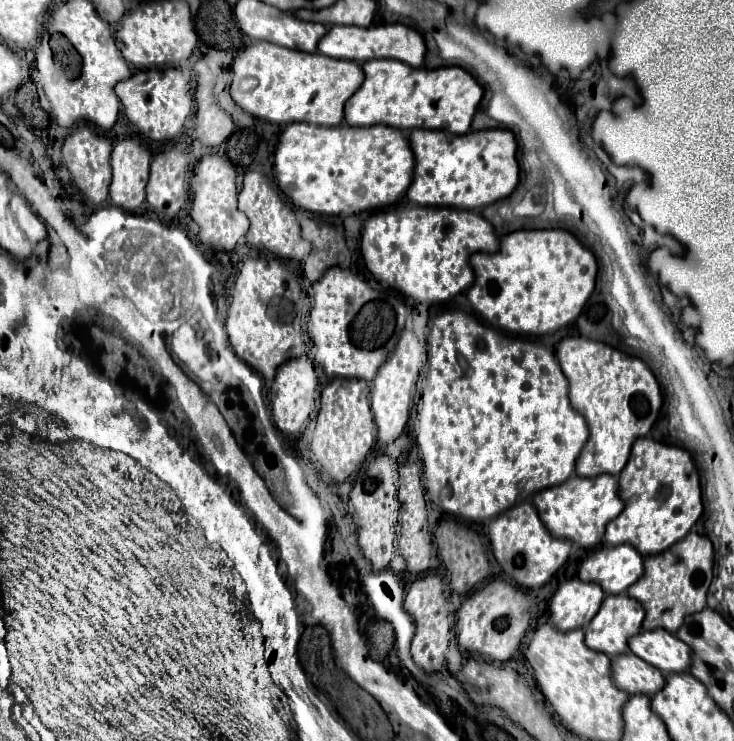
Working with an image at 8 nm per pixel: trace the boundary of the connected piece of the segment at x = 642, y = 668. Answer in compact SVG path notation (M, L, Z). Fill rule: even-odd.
M632 652L612 658L612 678L614 684L630 696L654 696L656 692L660 692L660 688L664 688L666 680L662 672L656 672L656 668L644 664L644 660L640 660L638 656L632 656Z

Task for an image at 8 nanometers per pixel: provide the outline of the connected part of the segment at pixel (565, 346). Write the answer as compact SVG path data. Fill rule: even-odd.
M584 336L564 338L556 350L556 358L570 384L570 402L584 416L590 432L578 456L576 474L618 476L628 462L634 440L646 436L658 418L662 396L654 374L640 358Z

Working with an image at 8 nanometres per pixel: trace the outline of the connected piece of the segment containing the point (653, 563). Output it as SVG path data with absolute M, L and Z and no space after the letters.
M692 530L684 540L672 544L672 548L644 560L644 576L628 588L628 596L634 596L644 606L646 630L664 628L676 632L686 616L700 612L706 606L706 592L712 582L712 560L714 550L710 538L696 530Z

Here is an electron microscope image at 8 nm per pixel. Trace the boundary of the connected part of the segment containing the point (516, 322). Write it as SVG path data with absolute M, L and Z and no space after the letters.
M516 230L502 238L498 252L476 252L470 256L470 264L476 274L474 284L468 290L470 304L490 326L510 332L548 334L574 322L594 292L596 282L596 260L592 252L584 248L568 230Z

